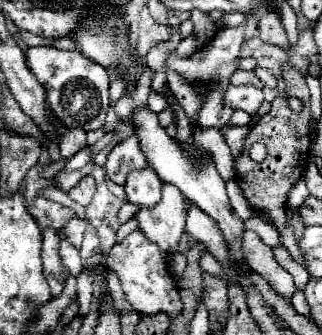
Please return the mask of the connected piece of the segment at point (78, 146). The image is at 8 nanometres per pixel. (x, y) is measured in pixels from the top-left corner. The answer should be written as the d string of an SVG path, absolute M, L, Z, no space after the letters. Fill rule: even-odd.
M70 130L60 134L60 154L64 160L70 160L76 152L80 152L82 148L86 148L86 134L82 134L80 130Z

